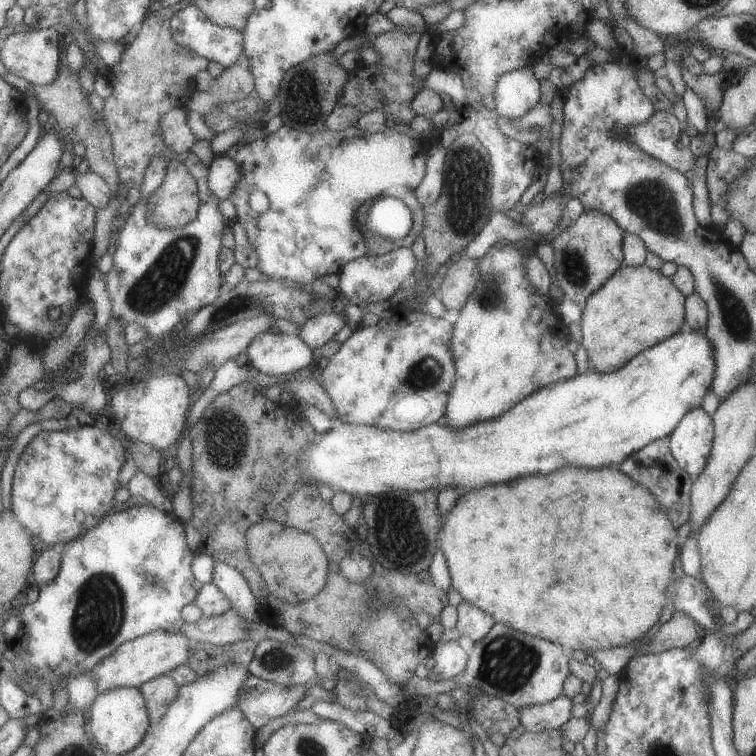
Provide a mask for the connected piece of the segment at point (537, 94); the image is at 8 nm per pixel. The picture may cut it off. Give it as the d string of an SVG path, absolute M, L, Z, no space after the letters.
M522 68L504 74L498 86L496 105L501 116L524 118L542 102L542 82L534 68Z

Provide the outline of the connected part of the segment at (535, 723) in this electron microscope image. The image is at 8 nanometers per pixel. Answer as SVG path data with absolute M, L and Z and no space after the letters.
M562 694L548 704L538 704L538 706L522 709L522 722L526 730L533 733L560 729L564 722L572 718L572 705L572 699Z

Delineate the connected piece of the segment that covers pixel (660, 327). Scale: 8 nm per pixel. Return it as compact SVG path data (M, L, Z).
M645 264L637 267L620 267L608 282L604 282L600 290L596 290L588 298L587 304L582 308L579 322L583 336L581 344L588 353L590 367L602 374L616 372L643 350L678 334L686 320L685 300L686 297L674 286L672 278L664 276L660 270L652 269Z

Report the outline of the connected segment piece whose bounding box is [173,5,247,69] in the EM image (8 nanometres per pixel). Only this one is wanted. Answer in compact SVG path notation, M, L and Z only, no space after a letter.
M190 5L173 15L173 32L182 46L187 46L206 59L224 64L226 69L245 59L246 33L234 27L220 26L200 6Z

